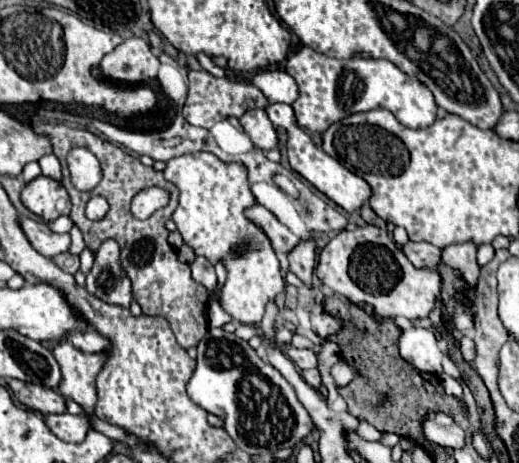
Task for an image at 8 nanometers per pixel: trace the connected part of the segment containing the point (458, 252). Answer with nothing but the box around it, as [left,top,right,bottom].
[443,243,479,287]

